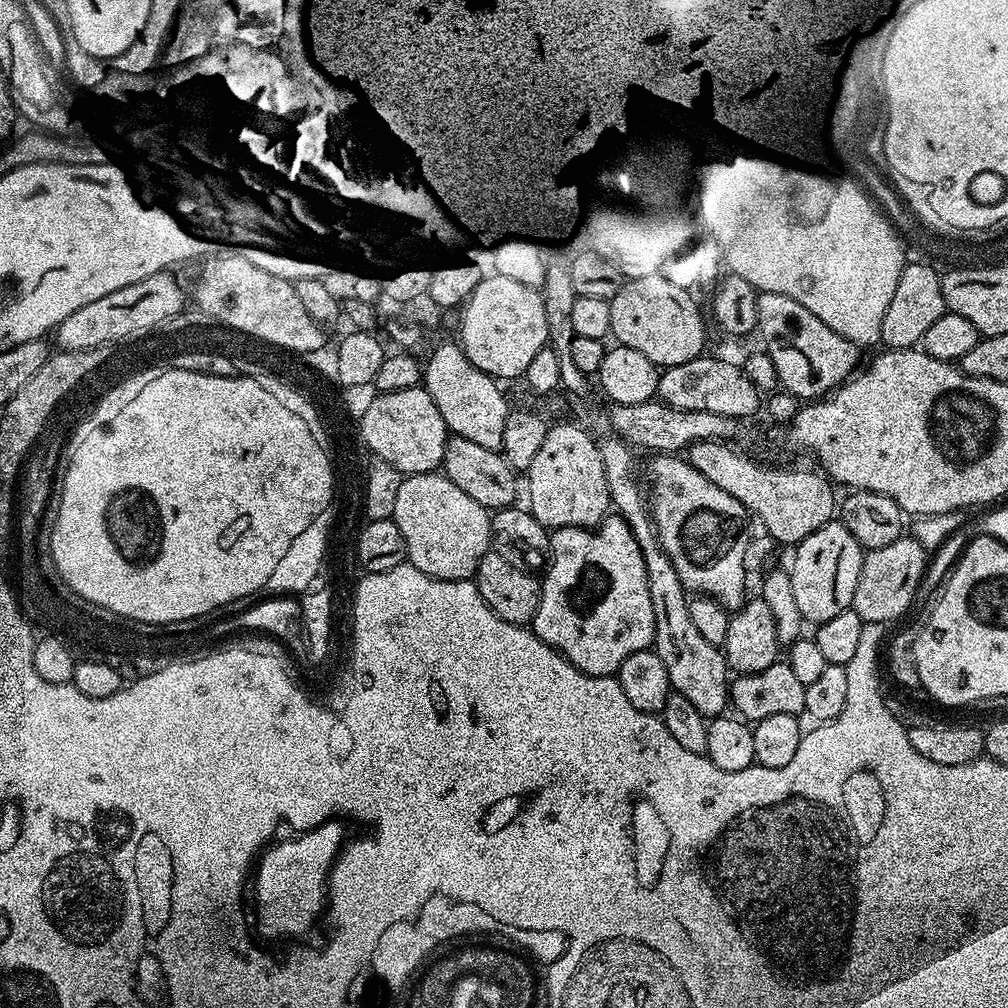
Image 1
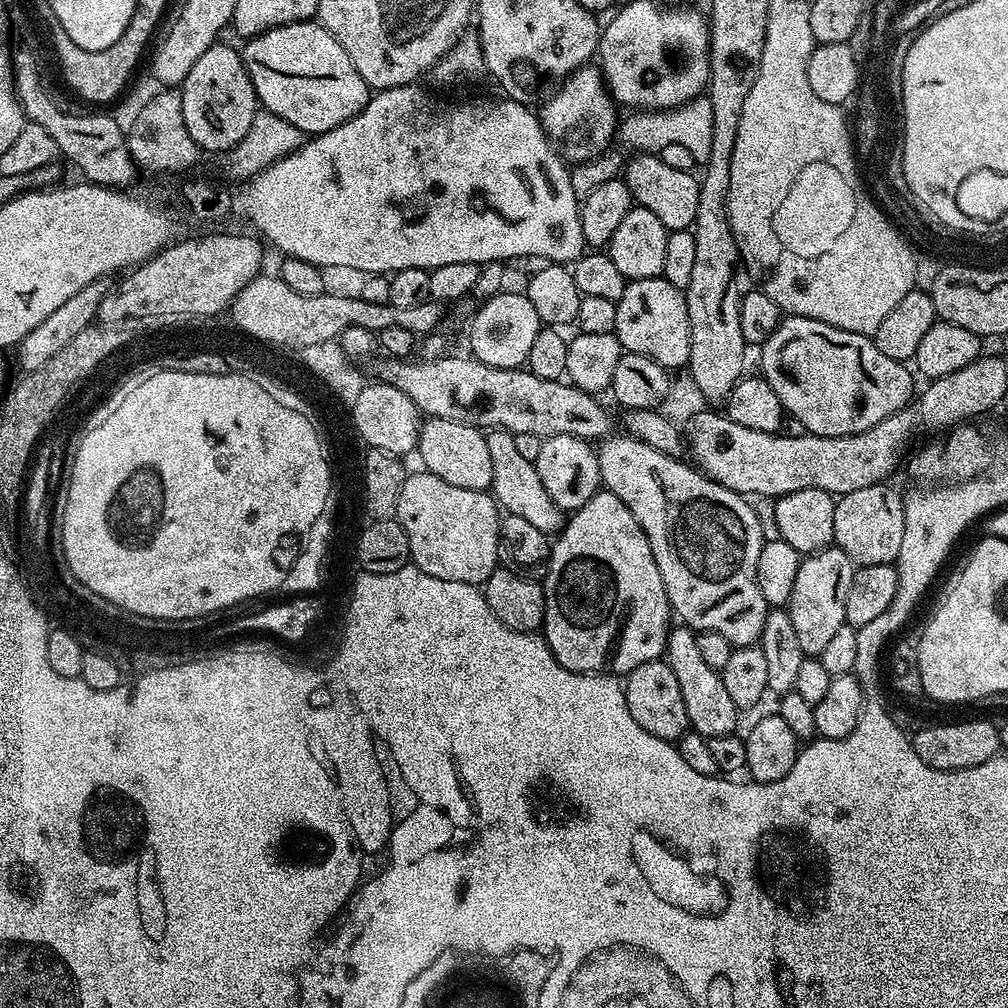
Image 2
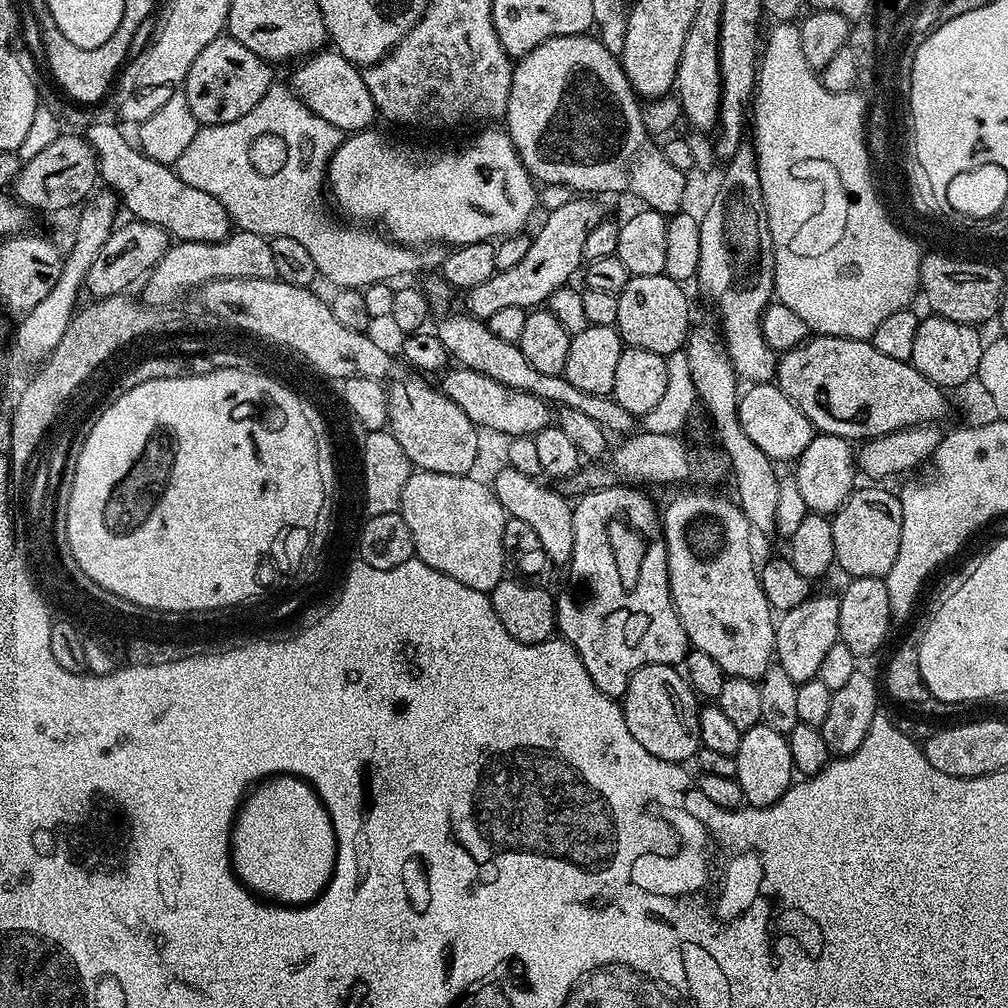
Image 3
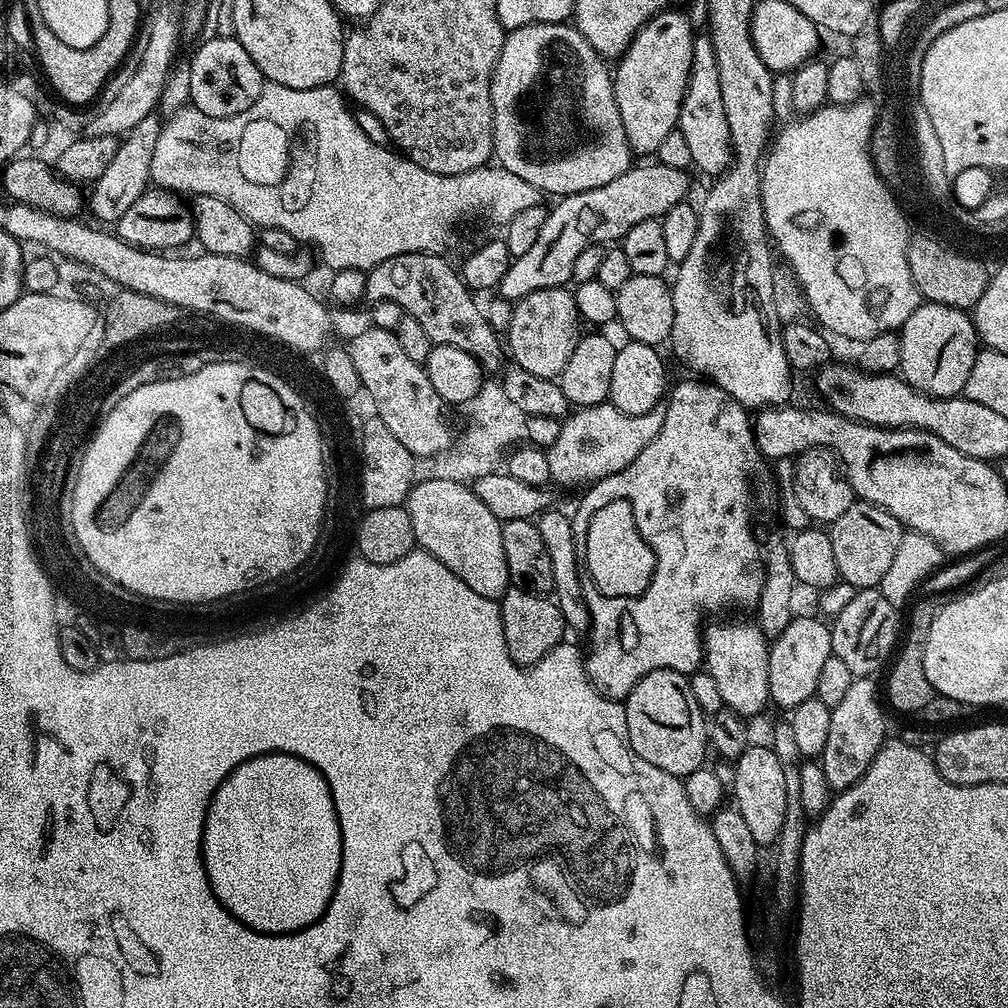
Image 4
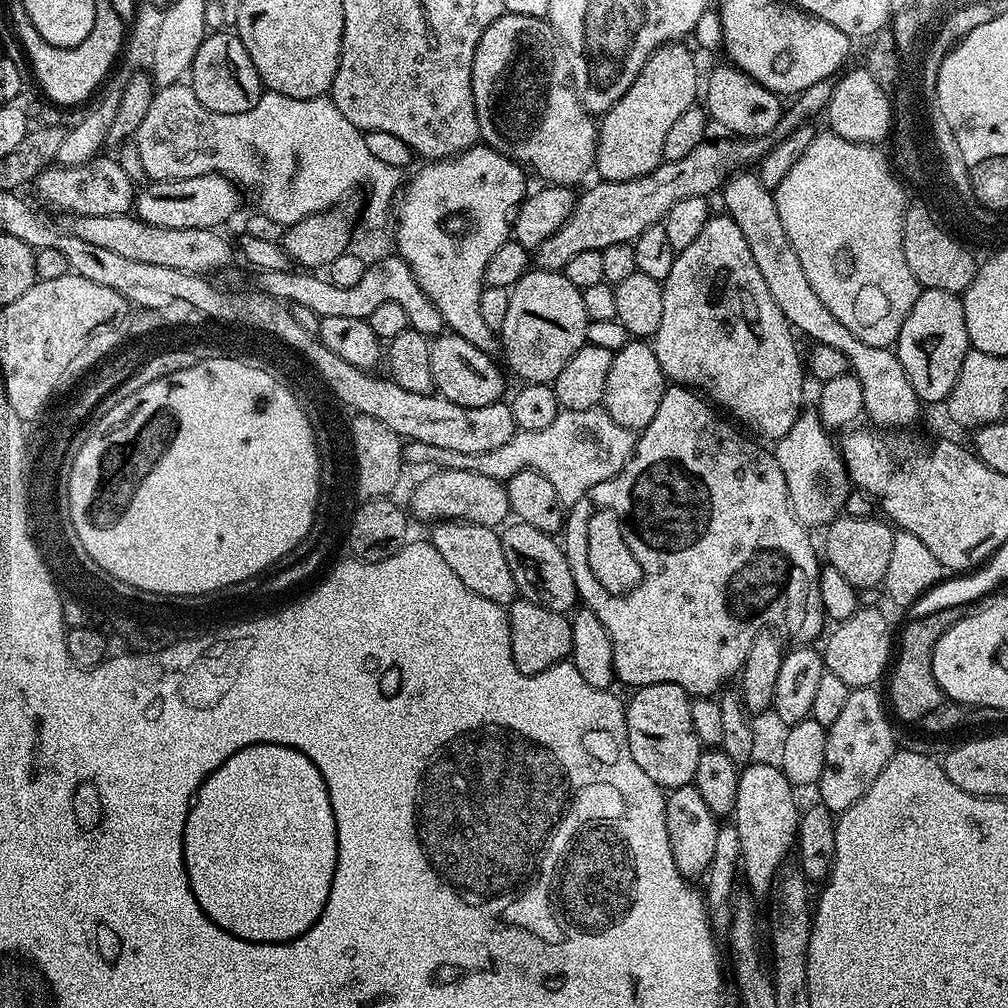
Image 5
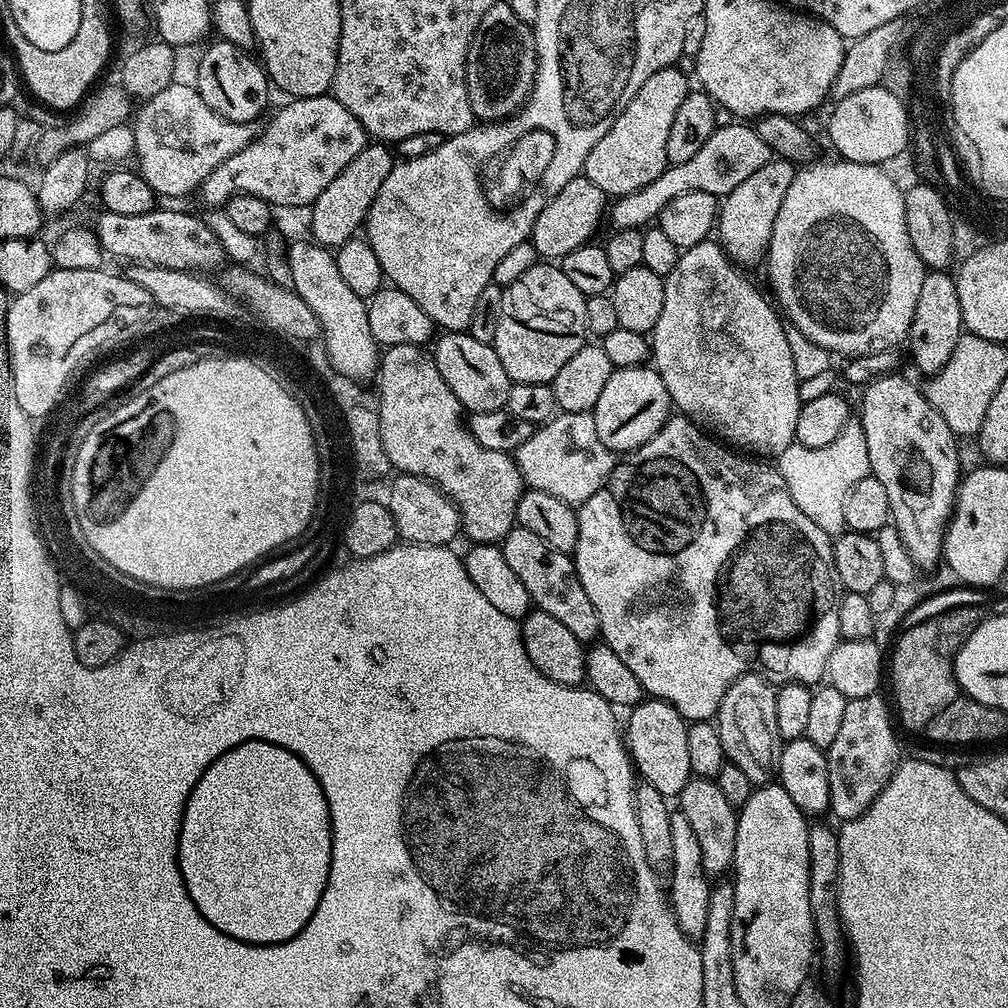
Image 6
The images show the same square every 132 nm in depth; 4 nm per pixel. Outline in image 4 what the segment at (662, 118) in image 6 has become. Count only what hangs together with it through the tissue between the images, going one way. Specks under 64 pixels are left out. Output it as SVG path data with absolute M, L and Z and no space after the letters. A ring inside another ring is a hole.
M665 10L651 16L619 57L620 65L614 68L612 85L618 114L622 114L622 126L626 126L628 145L640 158L656 153L666 134L677 131L680 123L682 98L686 94L697 38L687 14L680 11Z

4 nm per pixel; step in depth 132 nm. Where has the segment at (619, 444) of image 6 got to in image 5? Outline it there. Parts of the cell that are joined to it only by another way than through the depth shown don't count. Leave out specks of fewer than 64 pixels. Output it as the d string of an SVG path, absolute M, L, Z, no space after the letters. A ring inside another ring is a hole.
M632 338L613 355L602 407L610 414L610 418L614 418L614 422L618 422L618 426L642 430L658 414L658 402L662 402L665 387L666 377L662 366L658 366L651 343Z

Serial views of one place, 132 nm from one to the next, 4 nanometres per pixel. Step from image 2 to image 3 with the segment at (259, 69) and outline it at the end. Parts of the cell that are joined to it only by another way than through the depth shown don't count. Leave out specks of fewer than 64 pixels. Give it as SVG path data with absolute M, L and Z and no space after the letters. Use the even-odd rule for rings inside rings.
M321 50L301 59L293 68L296 69L292 72L290 87L310 111L318 114L318 118L326 118L330 126L339 128L344 134L366 132L375 125L372 123L378 120L378 113L370 90L366 90L363 71L340 52Z

